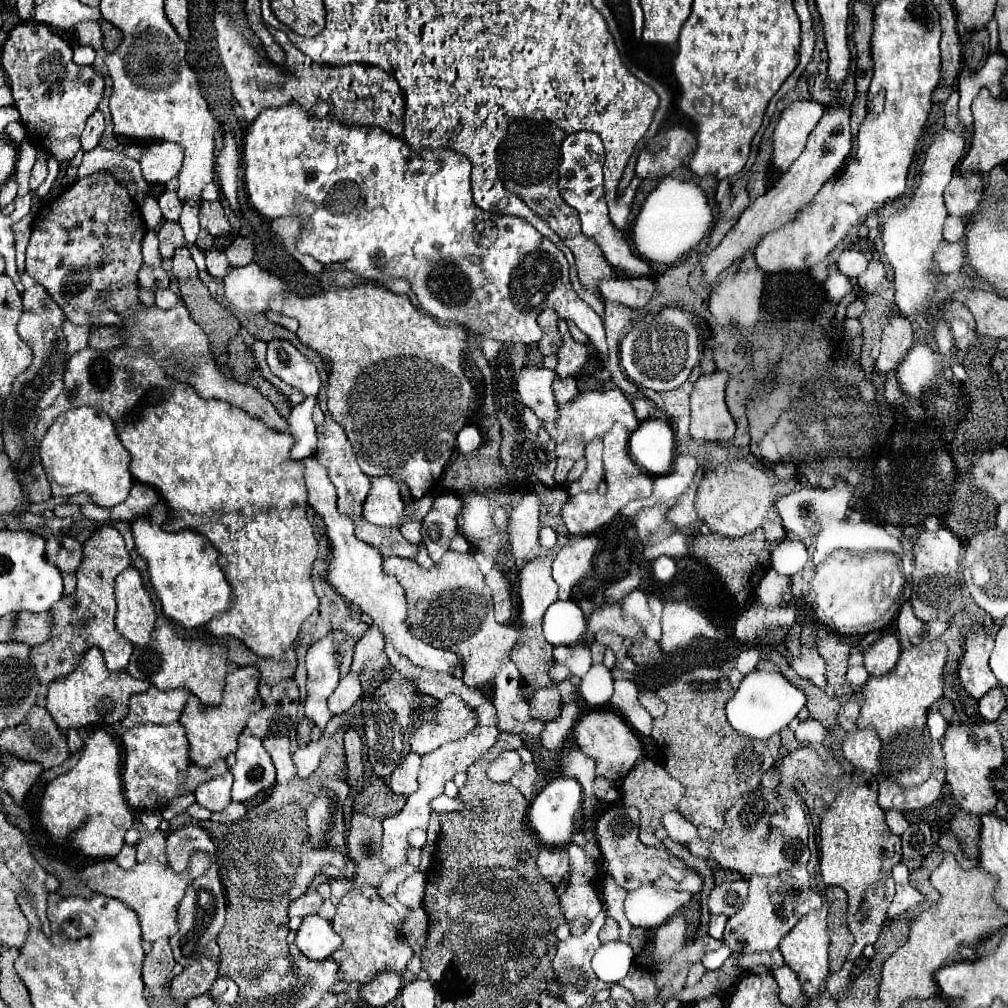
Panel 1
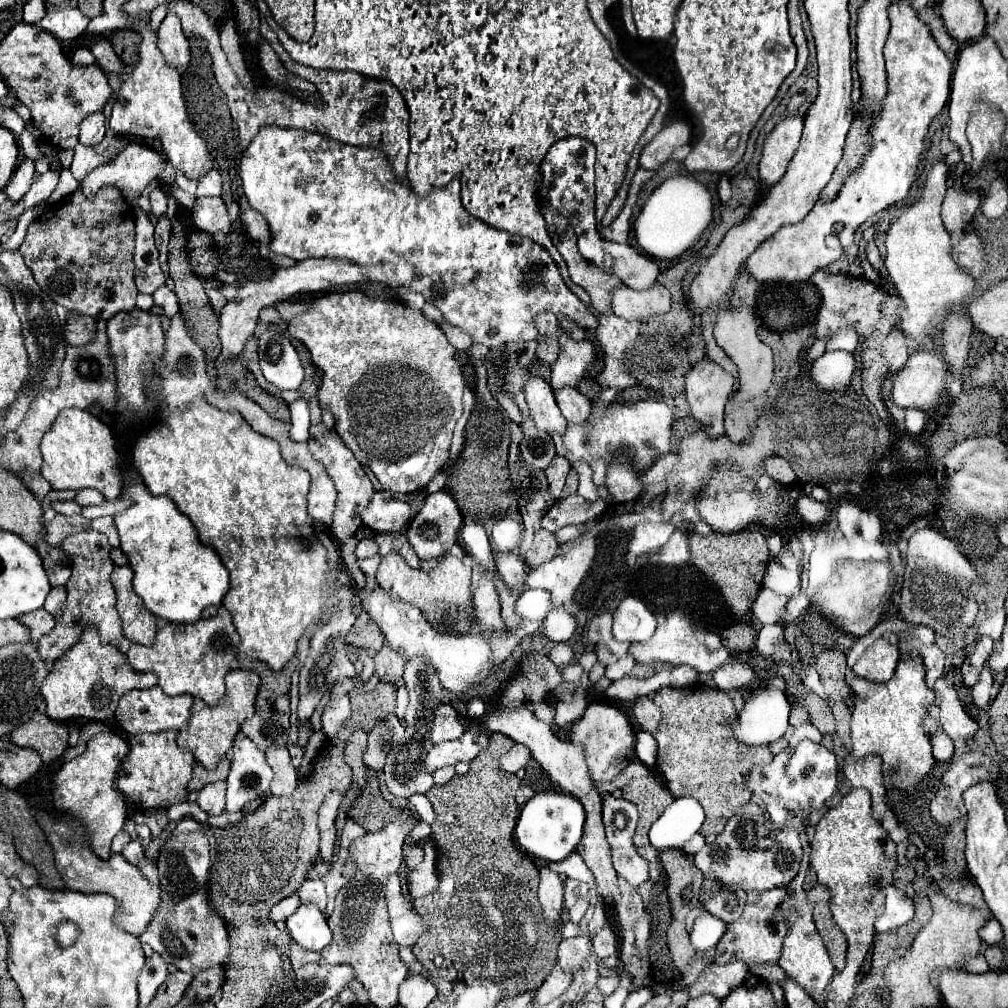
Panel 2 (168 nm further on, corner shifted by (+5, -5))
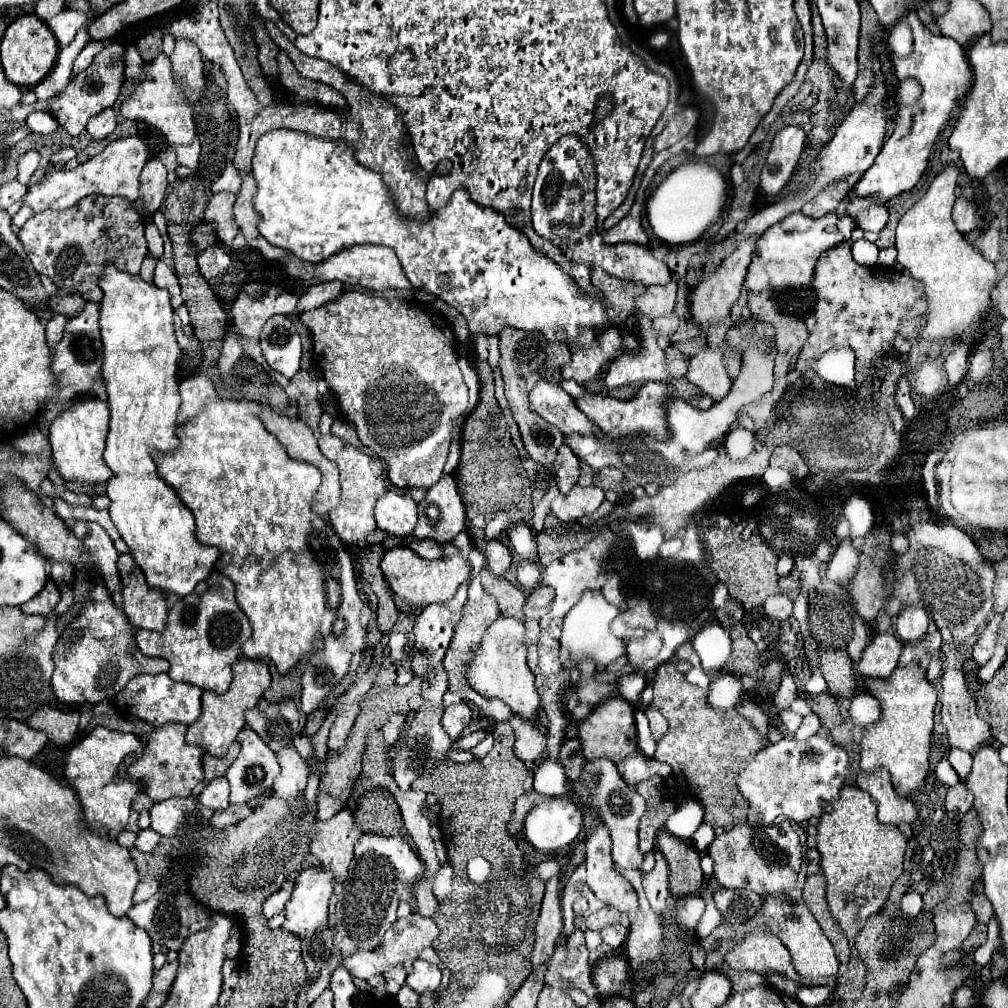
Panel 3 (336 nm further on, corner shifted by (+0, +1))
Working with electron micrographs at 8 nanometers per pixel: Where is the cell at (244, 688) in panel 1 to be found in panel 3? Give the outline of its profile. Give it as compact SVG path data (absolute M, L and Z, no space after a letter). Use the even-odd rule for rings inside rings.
M241 657L235 665L233 665L233 683L229 687L227 693L217 695L213 691L203 691L203 713L201 717L189 725L187 729L187 743L189 745L197 745L205 751L209 751L215 757L223 757L227 753L227 747L235 741L237 733L243 729L245 725L245 711L253 709L261 695L267 691L269 683L271 683L271 675L267 669L267 663L259 661L259 659L247 659Z

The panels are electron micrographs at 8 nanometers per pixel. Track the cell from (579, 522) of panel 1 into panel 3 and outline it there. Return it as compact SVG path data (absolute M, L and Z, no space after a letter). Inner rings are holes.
M573 485L573 489L567 495L559 495L553 501L551 511L559 521L577 521L597 511L603 499L605 499L605 493L599 487Z

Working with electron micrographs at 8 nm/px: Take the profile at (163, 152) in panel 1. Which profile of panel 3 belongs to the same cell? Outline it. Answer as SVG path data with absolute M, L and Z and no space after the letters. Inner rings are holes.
M127 137L111 141L99 155L87 159L85 163L79 163L71 171L49 171L43 175L43 179L27 189L23 195L23 205L31 207L35 213L45 209L67 209L75 203L79 203L83 197L99 193L99 195L121 195L129 201L139 199L139 173L143 165L147 163L149 153L141 137Z

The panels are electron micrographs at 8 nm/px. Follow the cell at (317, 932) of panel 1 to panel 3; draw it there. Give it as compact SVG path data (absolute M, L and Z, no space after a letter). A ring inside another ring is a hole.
M323 865L303 869L295 881L295 889L291 893L291 899L285 905L285 921L281 929L297 935L297 937L311 937L327 929L327 905L329 897L333 893L333 877L331 871Z

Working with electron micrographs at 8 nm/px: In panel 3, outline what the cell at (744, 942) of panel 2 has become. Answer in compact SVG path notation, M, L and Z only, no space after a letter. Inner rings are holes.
M771 933L745 937L733 951L725 955L725 963L731 969L755 971L761 975L781 973L801 983L801 977L793 969L793 961L787 947Z

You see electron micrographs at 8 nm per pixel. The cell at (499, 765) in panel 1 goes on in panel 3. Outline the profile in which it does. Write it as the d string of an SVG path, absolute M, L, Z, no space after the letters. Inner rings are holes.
M521 717L509 719L515 731L515 753L521 761L537 761L547 745L547 733L539 725L531 725L531 721L523 721Z

